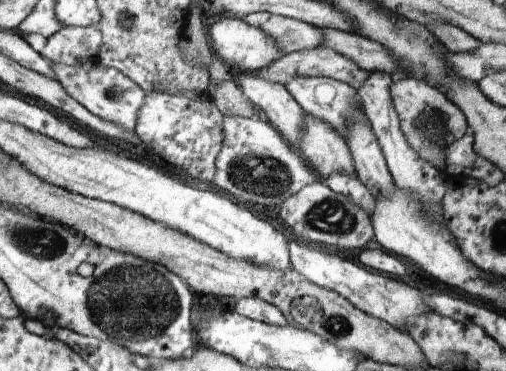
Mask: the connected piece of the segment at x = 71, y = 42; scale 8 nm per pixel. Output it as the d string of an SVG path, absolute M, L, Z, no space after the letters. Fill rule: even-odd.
M98 26L66 27L47 38L42 56L52 63L76 65L85 60L97 61L101 45Z

